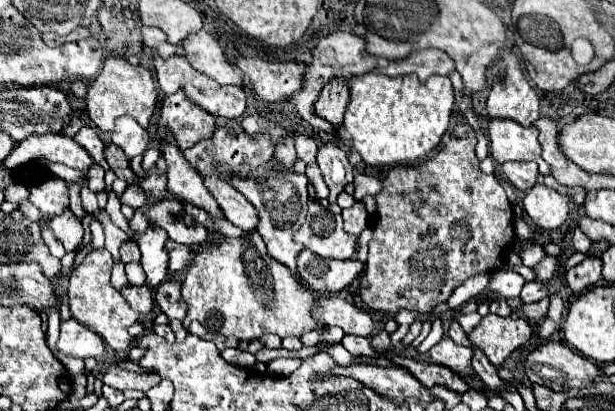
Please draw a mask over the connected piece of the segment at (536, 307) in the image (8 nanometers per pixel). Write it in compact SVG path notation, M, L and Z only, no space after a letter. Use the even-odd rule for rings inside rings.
M549 297L523 305L523 317L531 319L531 321L541 321L543 317L547 317L547 309L549 309Z

